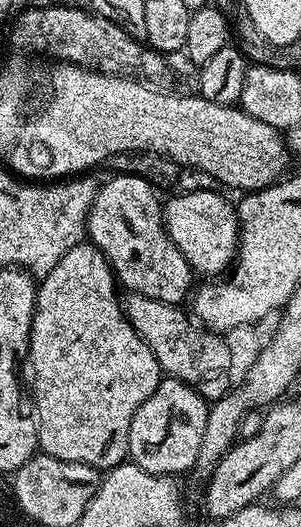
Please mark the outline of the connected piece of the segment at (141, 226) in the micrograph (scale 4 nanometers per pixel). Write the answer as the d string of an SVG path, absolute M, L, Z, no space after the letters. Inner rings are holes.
M119 174L114 176L107 184L103 183L98 190L98 197L94 199L94 205L90 208L88 221L88 236L94 245L106 255L106 261L114 269L117 283L123 289L131 293L146 295L156 302L181 305L186 295L189 297L190 276L192 269L184 254L172 242L172 238L166 232L164 208L158 204L158 196L155 185L145 177L135 174Z

